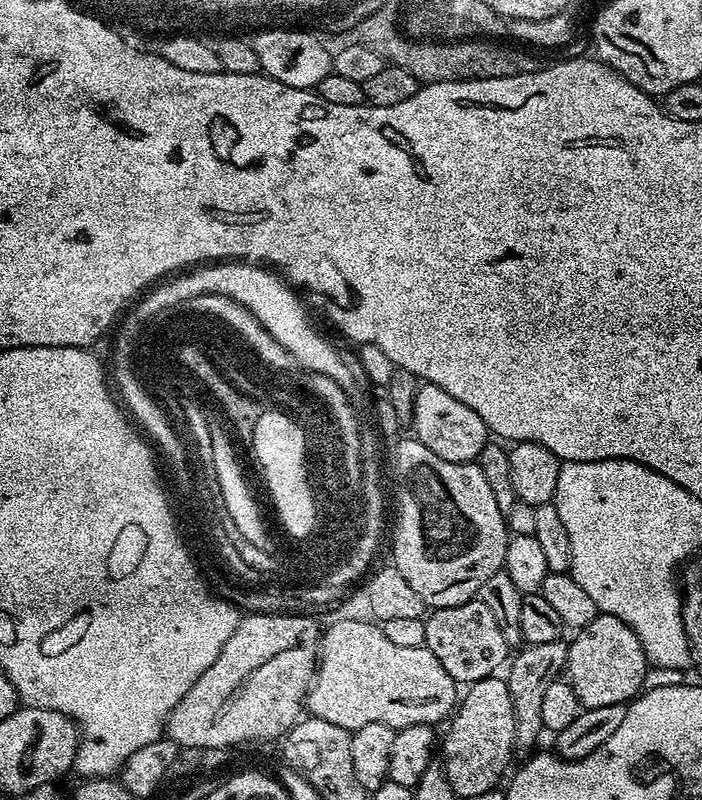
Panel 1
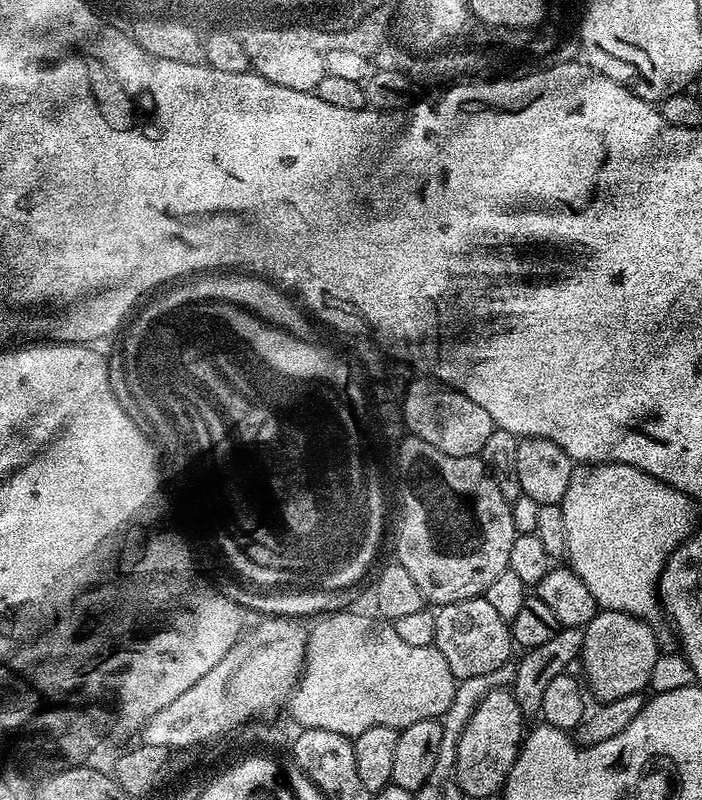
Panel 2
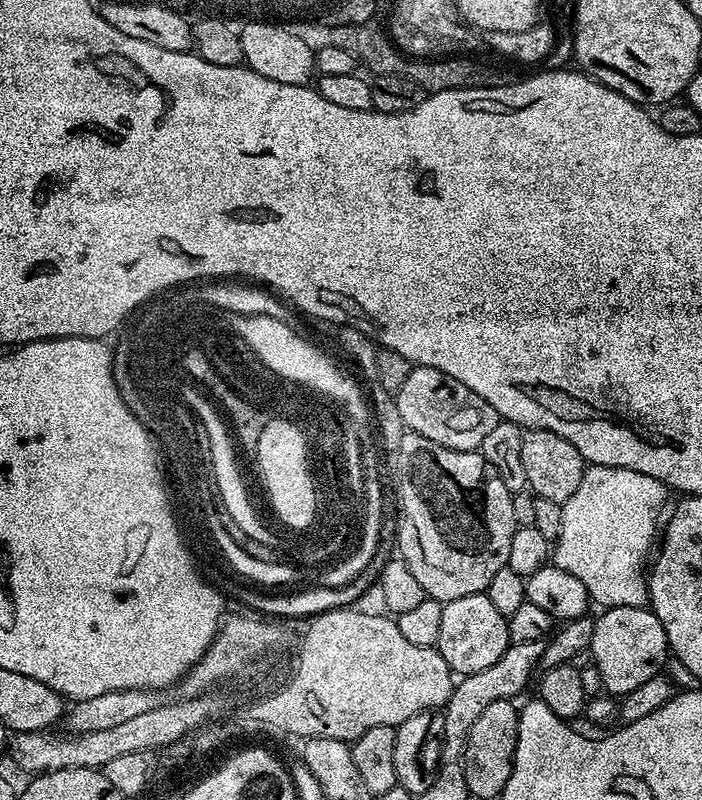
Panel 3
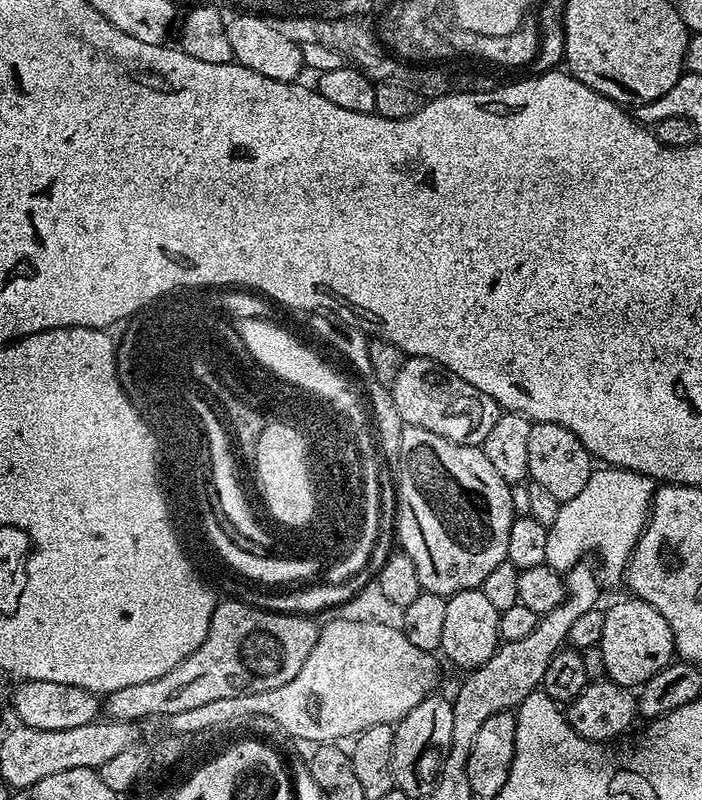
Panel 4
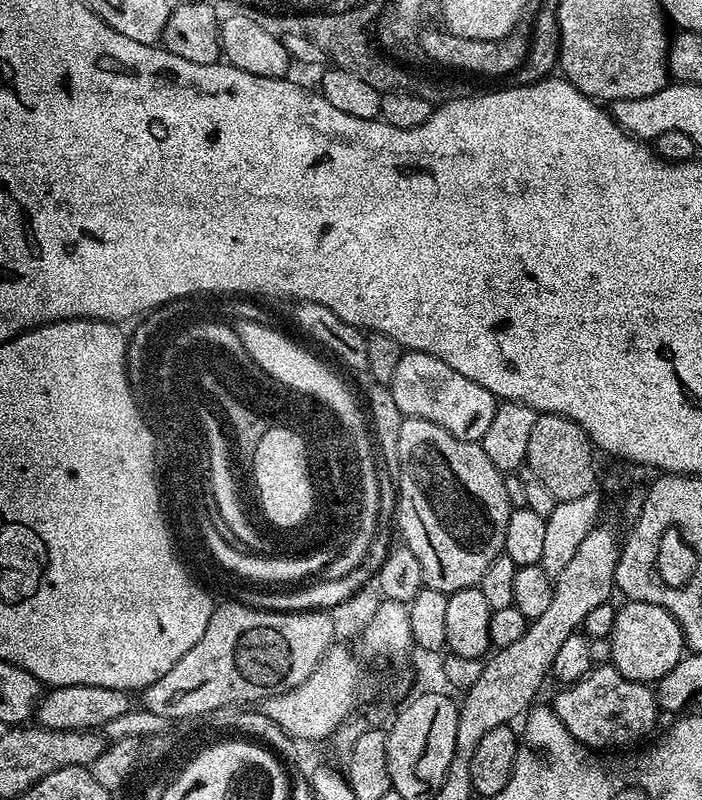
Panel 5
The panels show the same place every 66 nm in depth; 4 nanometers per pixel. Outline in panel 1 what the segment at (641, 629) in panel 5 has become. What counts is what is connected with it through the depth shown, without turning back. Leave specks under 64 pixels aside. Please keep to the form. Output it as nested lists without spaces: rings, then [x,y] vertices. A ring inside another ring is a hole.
[[[597,614],[594,622],[590,622],[590,626],[579,629],[575,636],[576,641],[571,641],[568,650],[566,676],[584,708],[624,704],[631,701],[645,687],[644,679],[648,676],[650,661],[638,643],[638,634],[634,634],[634,630],[630,630],[630,626],[622,622],[622,618]]]

